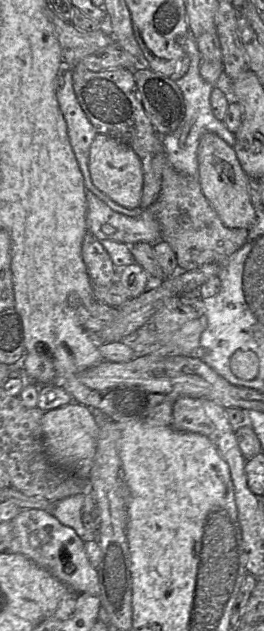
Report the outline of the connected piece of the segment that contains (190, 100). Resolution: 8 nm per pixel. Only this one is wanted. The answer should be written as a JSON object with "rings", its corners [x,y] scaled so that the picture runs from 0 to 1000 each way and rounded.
{"rings":[[[720,52],[701,63],[701,86],[720,92],[712,113],[693,122],[667,127],[697,155],[701,185],[682,201],[659,211],[614,216],[614,228],[633,252],[663,269],[735,284],[754,284],[746,238],[765,214],[777,211],[814,211],[864,230],[886,233],[890,212],[860,204],[848,192],[818,189],[807,182],[795,152],[811,136],[780,130],[758,119],[754,111],[765,92],[750,78],[746,63]]]}

